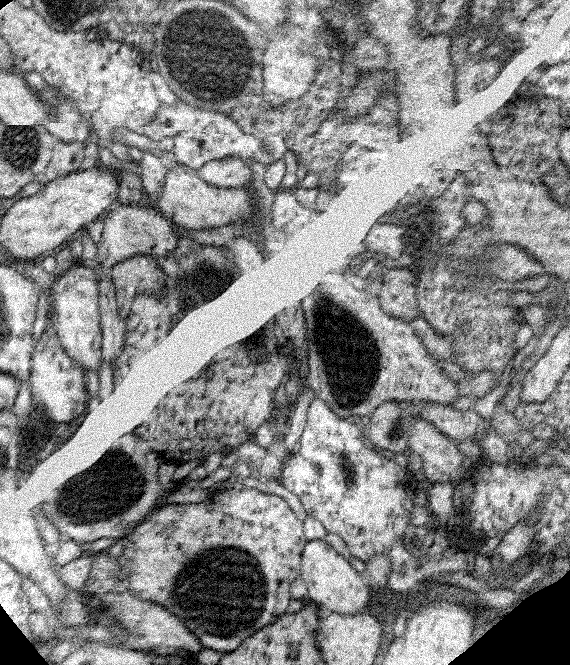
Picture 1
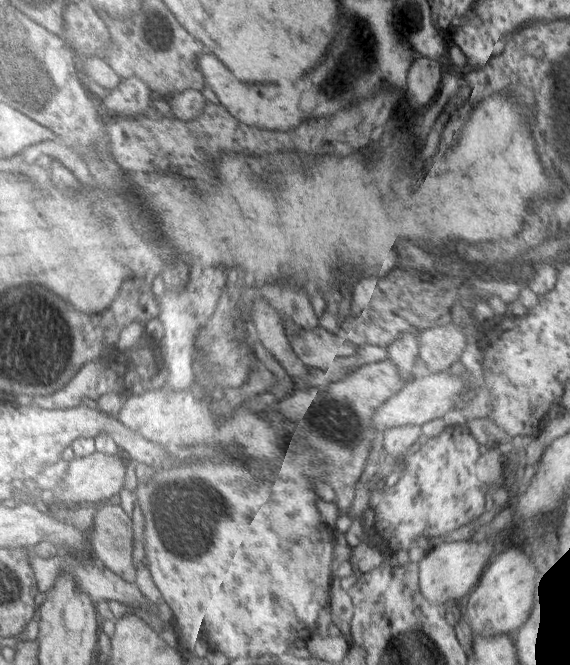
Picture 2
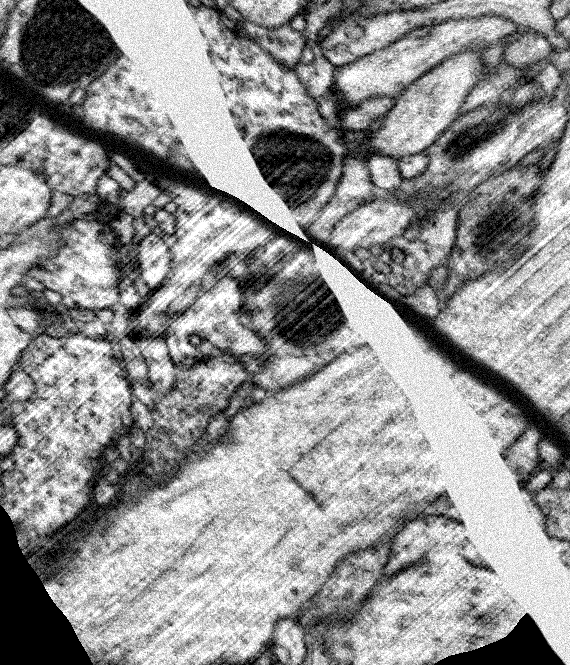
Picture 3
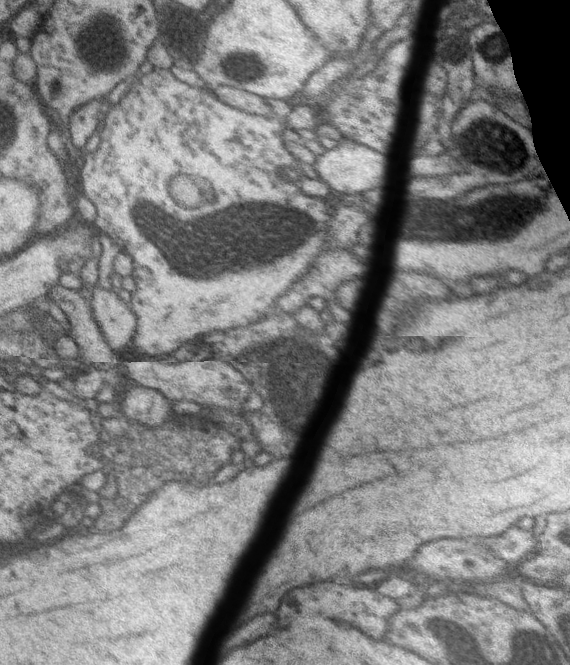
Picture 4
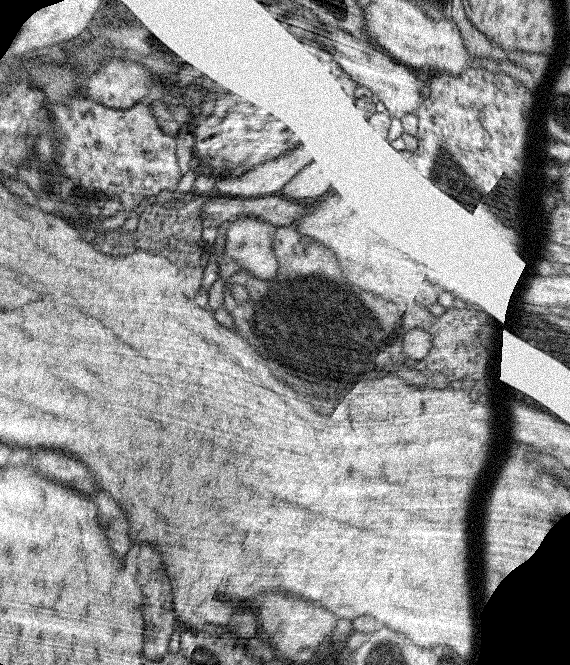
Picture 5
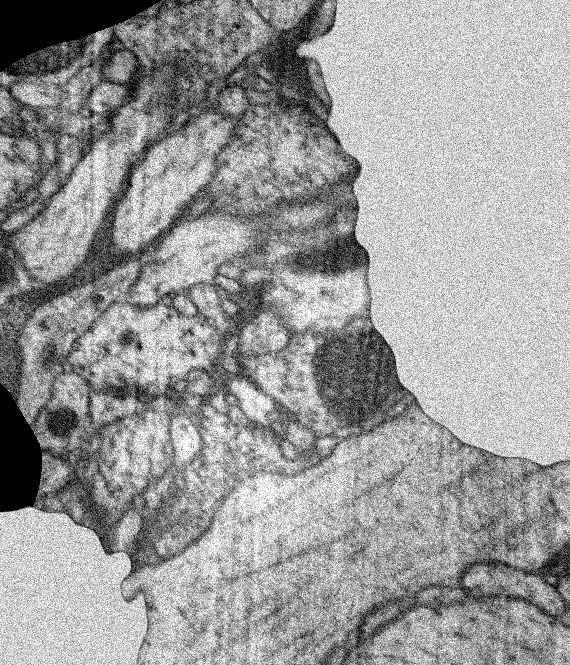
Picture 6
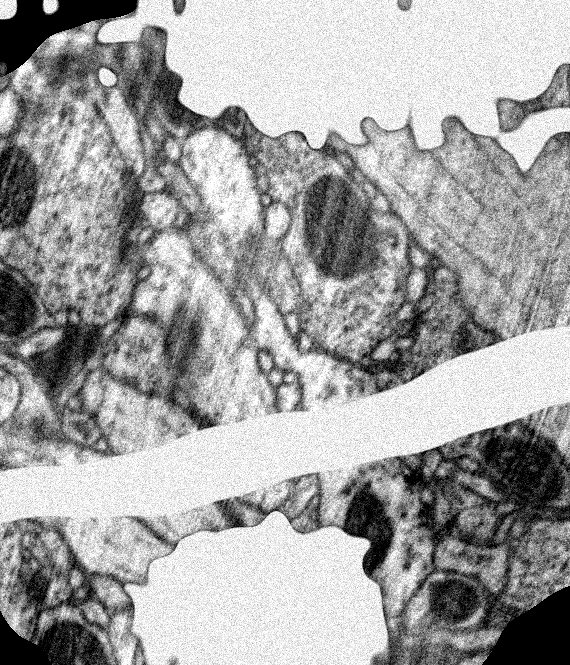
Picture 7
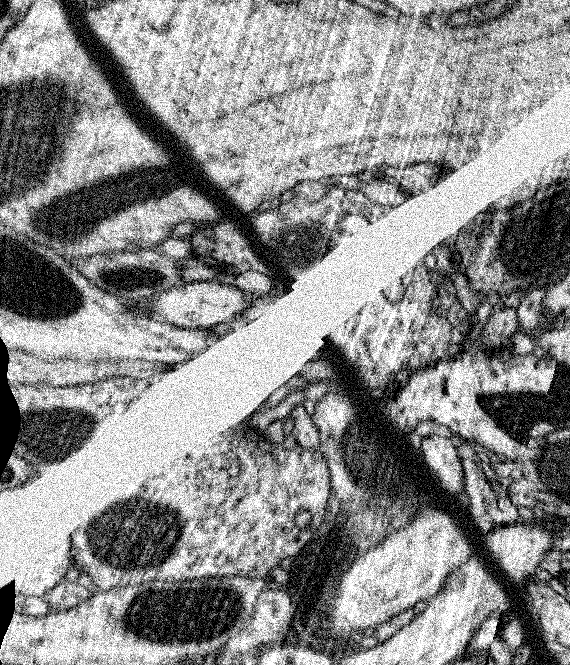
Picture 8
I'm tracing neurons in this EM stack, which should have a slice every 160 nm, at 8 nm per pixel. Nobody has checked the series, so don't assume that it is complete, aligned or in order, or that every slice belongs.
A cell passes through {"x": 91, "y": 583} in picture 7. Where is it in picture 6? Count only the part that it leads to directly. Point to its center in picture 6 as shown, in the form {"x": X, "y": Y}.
{"x": 106, "y": 97}

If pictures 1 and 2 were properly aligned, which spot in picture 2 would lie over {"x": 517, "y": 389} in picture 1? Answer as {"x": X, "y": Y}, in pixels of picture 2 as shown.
{"x": 436, "y": 286}

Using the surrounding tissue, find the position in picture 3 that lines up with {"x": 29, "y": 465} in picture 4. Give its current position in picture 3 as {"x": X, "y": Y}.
{"x": 78, "y": 409}

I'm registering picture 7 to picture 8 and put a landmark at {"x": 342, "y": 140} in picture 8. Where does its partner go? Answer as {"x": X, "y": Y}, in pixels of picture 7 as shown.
{"x": 444, "y": 215}

